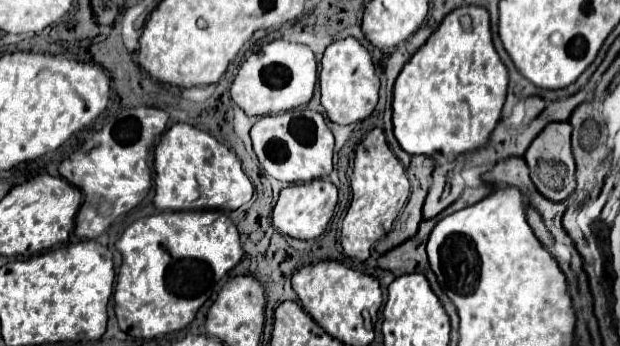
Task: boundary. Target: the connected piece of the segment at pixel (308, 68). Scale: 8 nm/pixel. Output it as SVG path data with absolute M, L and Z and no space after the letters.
M276 39L276 41L268 43L266 47L262 47L258 53L252 53L240 65L230 91L232 91L232 101L240 109L244 109L246 115L272 115L272 113L282 113L282 111L290 111L300 105L306 105L314 95L316 81L318 81L318 65L316 65L316 57L314 57L312 49L302 43Z

